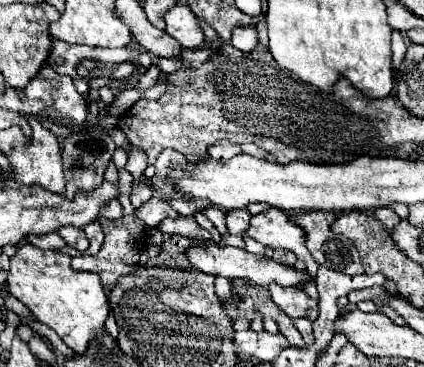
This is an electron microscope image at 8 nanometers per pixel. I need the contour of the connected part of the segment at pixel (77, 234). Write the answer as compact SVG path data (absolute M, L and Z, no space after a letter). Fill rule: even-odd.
M62 227L62 229L58 229L58 233L60 233L60 237L66 241L68 247L74 247L74 249L78 249L78 251L82 251L82 253L88 249L88 239L86 239L86 235L84 235L82 229Z

